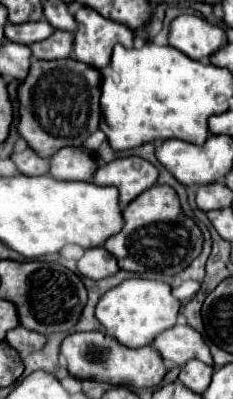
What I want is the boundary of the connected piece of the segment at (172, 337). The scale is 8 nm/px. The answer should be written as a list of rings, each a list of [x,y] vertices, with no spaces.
[[[174,325],[162,331],[152,341],[152,347],[162,355],[162,359],[178,363],[178,367],[182,367],[190,359],[200,359],[212,365],[210,351],[202,341],[202,335],[190,325]]]

